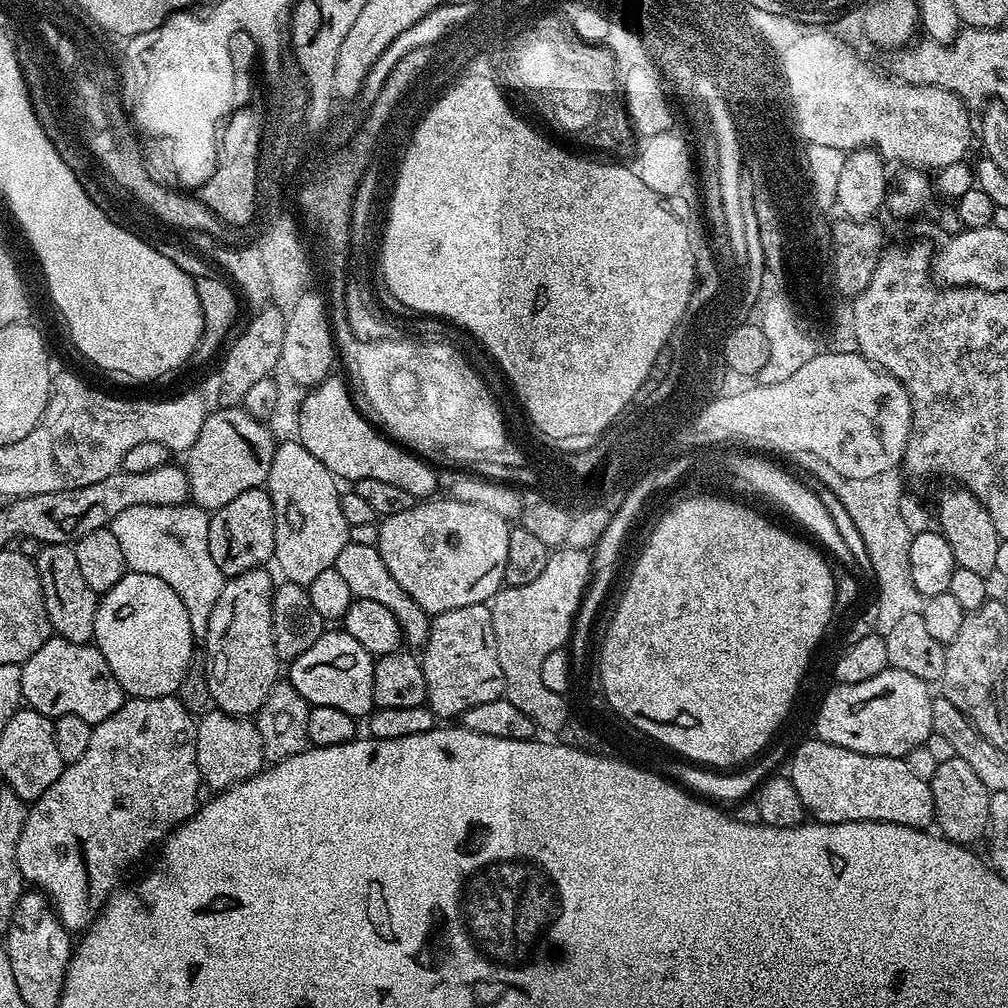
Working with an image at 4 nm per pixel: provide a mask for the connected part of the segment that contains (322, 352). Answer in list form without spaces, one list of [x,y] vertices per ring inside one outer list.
[[[309,290],[302,300],[294,305],[284,321],[279,367],[283,375],[292,378],[301,389],[311,390],[333,375],[332,359],[335,361],[337,356],[325,297],[320,294],[315,296],[315,291]]]

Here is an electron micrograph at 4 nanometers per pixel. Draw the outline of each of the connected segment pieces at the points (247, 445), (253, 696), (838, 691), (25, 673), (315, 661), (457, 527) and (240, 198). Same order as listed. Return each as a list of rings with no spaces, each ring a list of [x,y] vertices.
[[[220,406],[217,409],[217,412],[209,411],[205,415],[200,437],[189,446],[186,453],[188,494],[191,503],[205,510],[226,506],[226,502],[234,502],[234,498],[238,498],[238,494],[246,494],[246,490],[264,488],[268,483],[270,462],[274,458],[277,445],[269,425],[263,420],[255,420],[242,406]]]
[[[267,567],[251,568],[237,576],[225,579],[222,594],[214,602],[214,611],[210,613],[210,622],[206,634],[202,637],[202,651],[206,662],[206,682],[210,686],[212,704],[219,711],[231,716],[255,717],[260,711],[266,694],[281,679],[282,662],[274,650],[274,626],[272,625],[272,590],[274,579]]]
[[[889,667],[882,670],[882,674],[874,674],[874,678],[866,678],[866,682],[834,684],[820,700],[822,702],[816,712],[815,735],[827,744],[842,746],[858,754],[907,757],[909,752],[921,747],[933,733],[930,714],[933,693],[928,692],[928,688],[929,681],[914,678],[914,674],[906,674],[906,670]]]
[[[58,635],[42,645],[20,669],[20,695],[23,703],[43,716],[78,714],[88,724],[97,724],[125,702],[126,693],[110,670],[106,658],[92,644],[66,642]]]
[[[326,630],[306,654],[302,654],[297,660],[291,661],[286,668],[287,683],[302,694],[312,706],[334,706],[338,710],[346,710],[346,714],[357,718],[367,717],[374,705],[372,691],[374,690],[374,670],[372,669],[374,657],[350,634],[343,630]]]
[[[428,498],[418,502],[410,510],[390,514],[379,521],[380,533],[376,549],[386,562],[386,570],[394,574],[398,586],[422,606],[429,614],[446,610],[458,610],[462,606],[474,606],[491,601],[504,584],[506,553],[510,547],[509,521],[486,510],[486,506],[474,506],[470,502],[458,502],[451,498]]]
[[[236,124],[223,125],[218,137],[216,149],[216,165],[214,174],[202,182],[198,189],[198,199],[222,222],[226,222],[233,229],[243,229],[249,225],[255,216],[255,186],[258,182],[258,168],[260,158],[260,143],[256,140],[256,128],[236,128]]]

